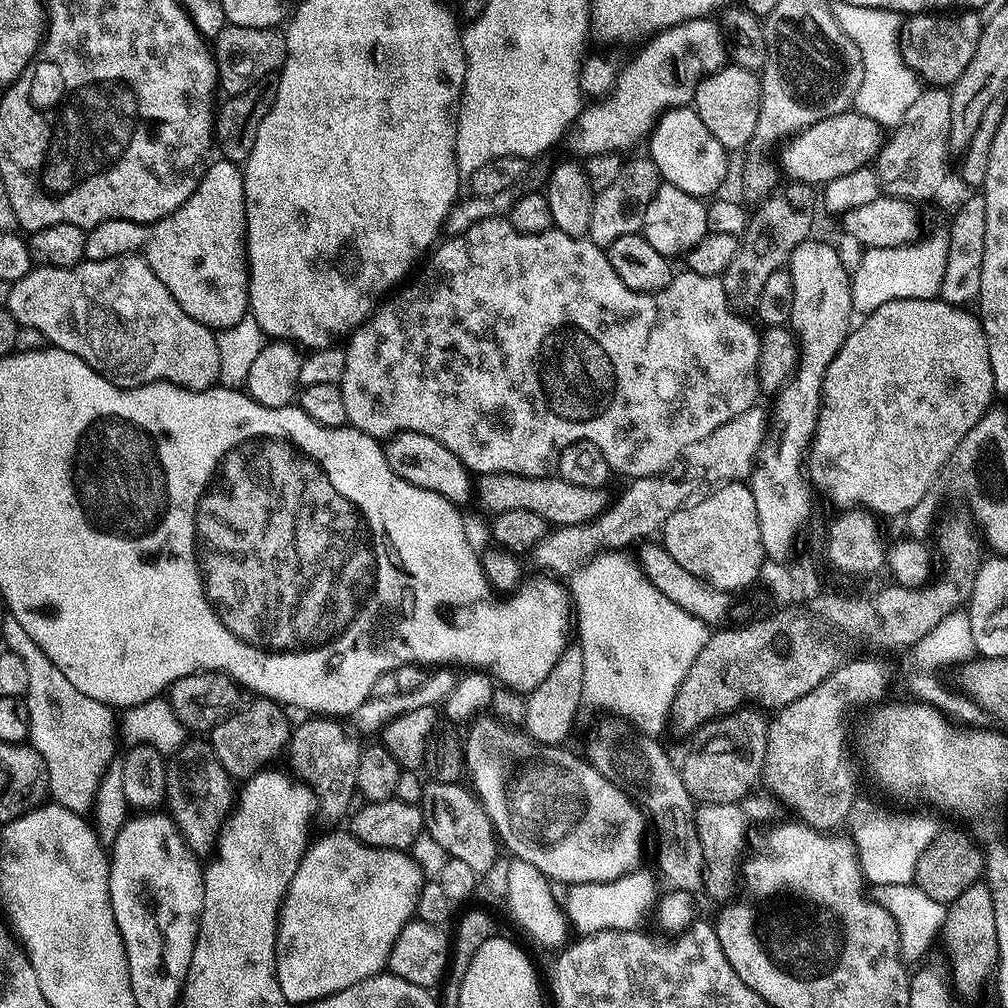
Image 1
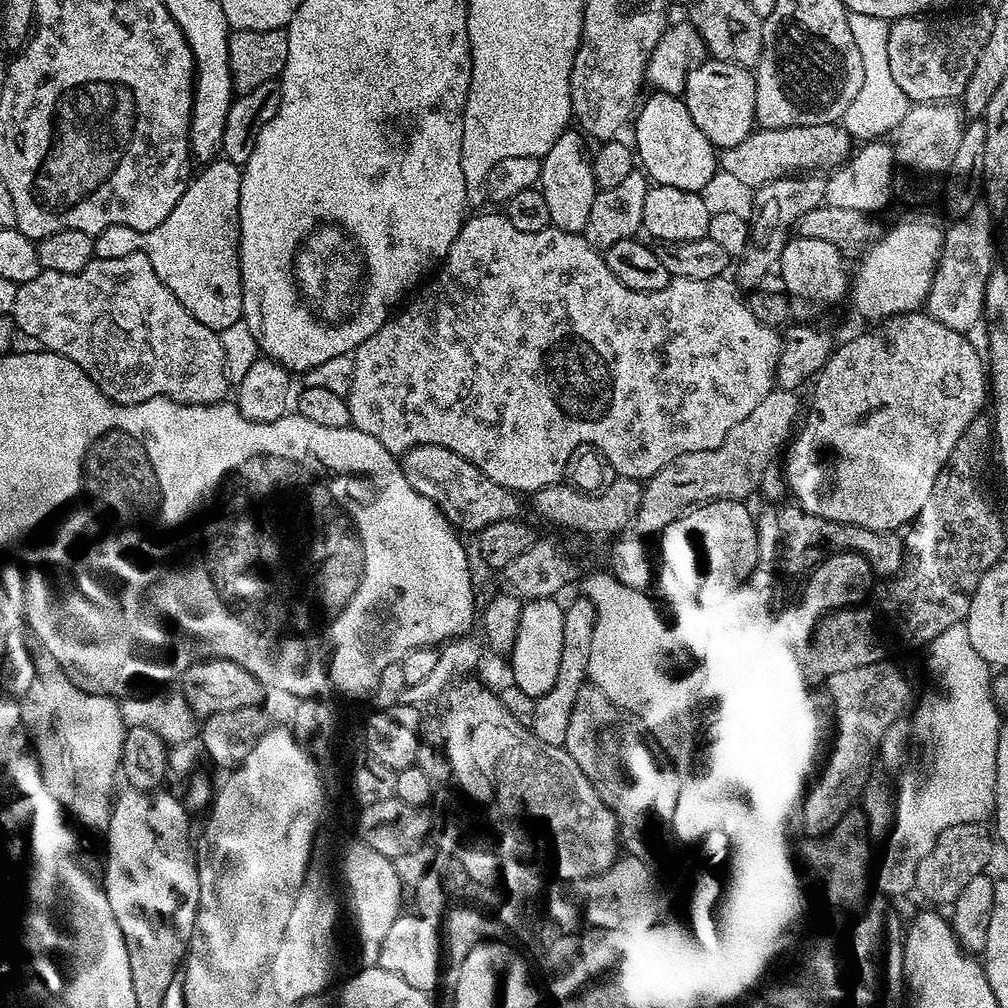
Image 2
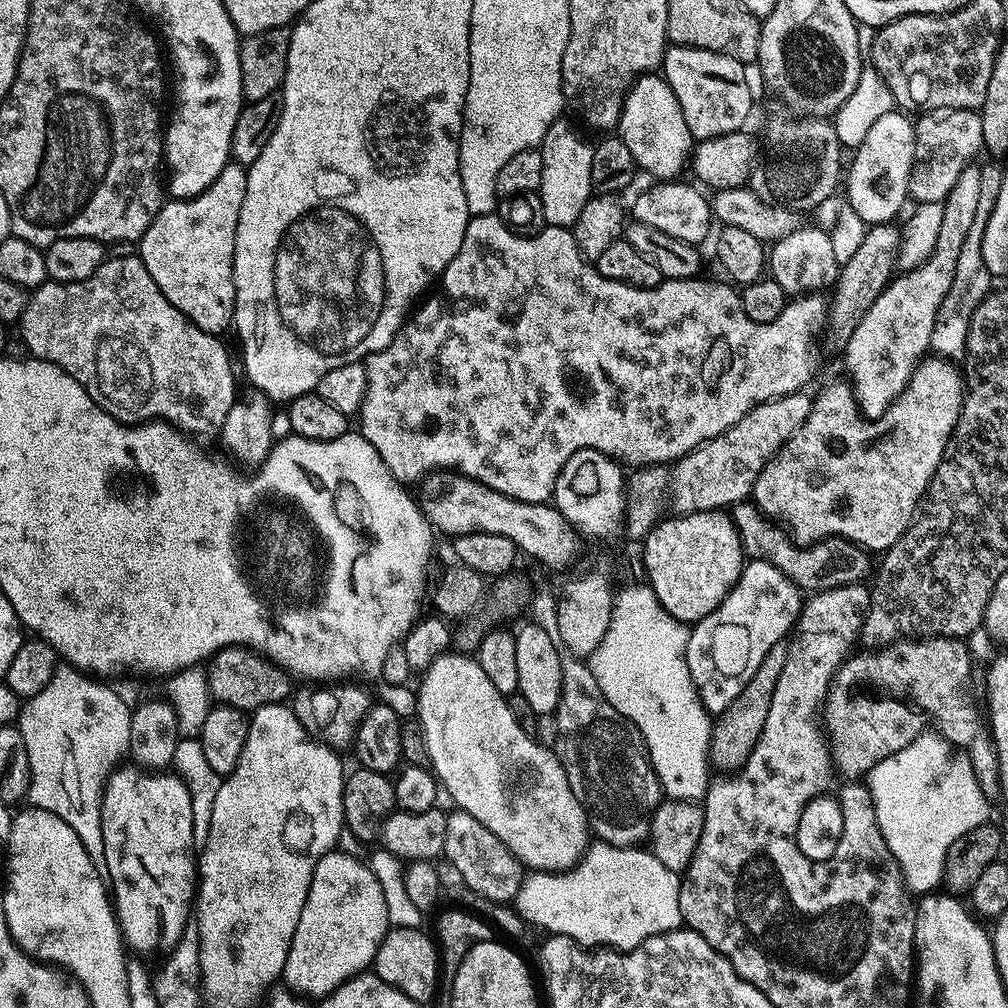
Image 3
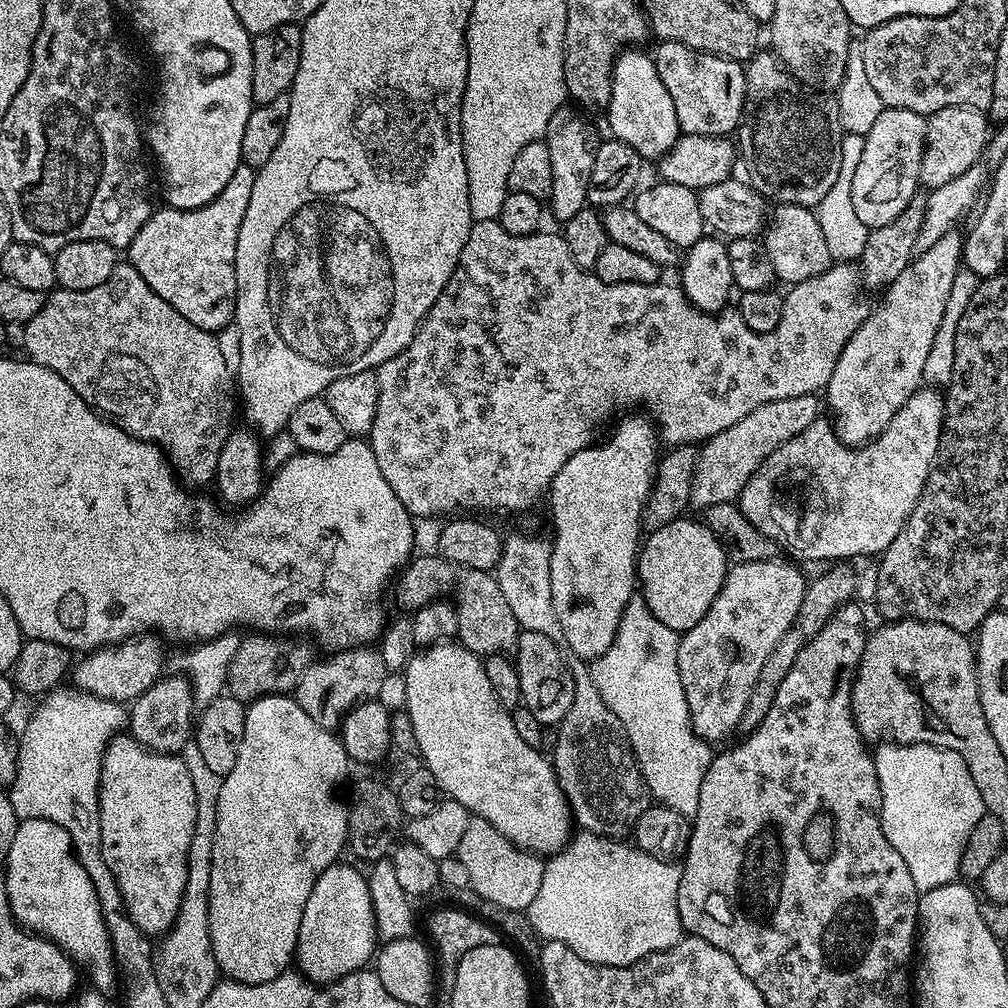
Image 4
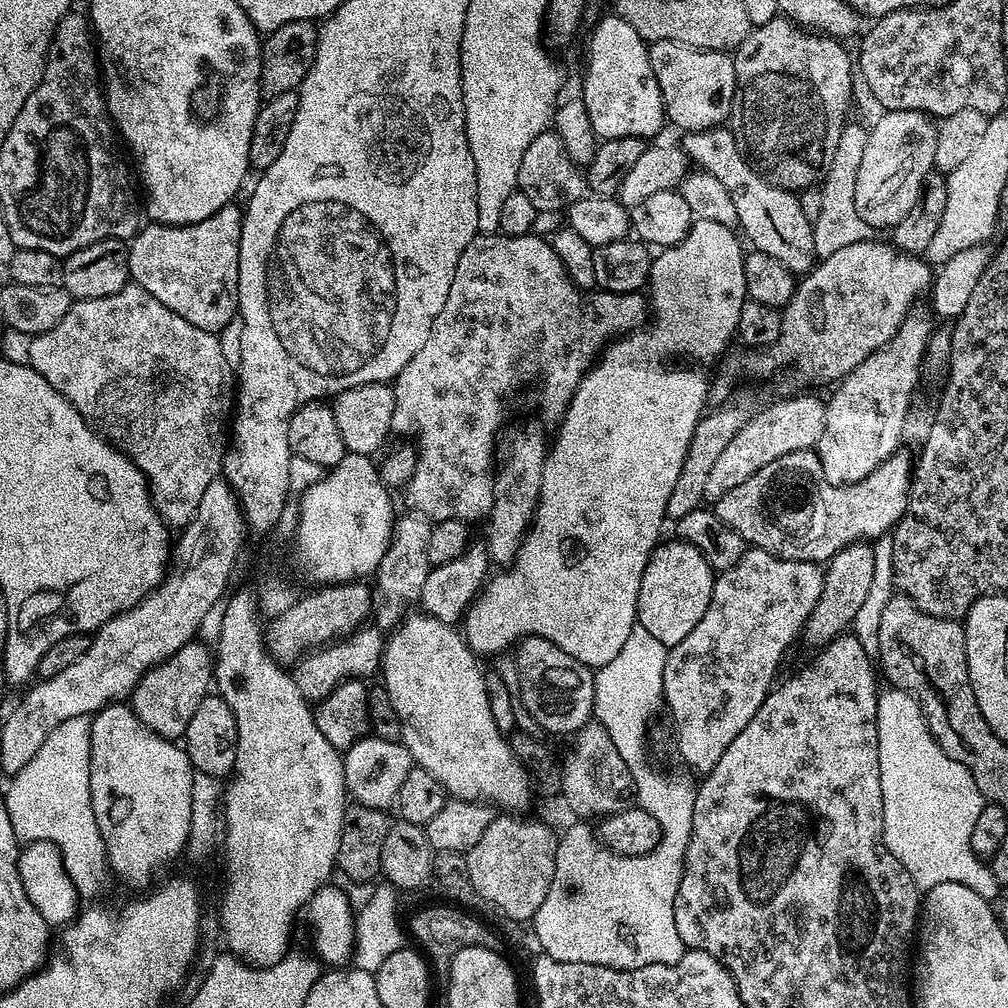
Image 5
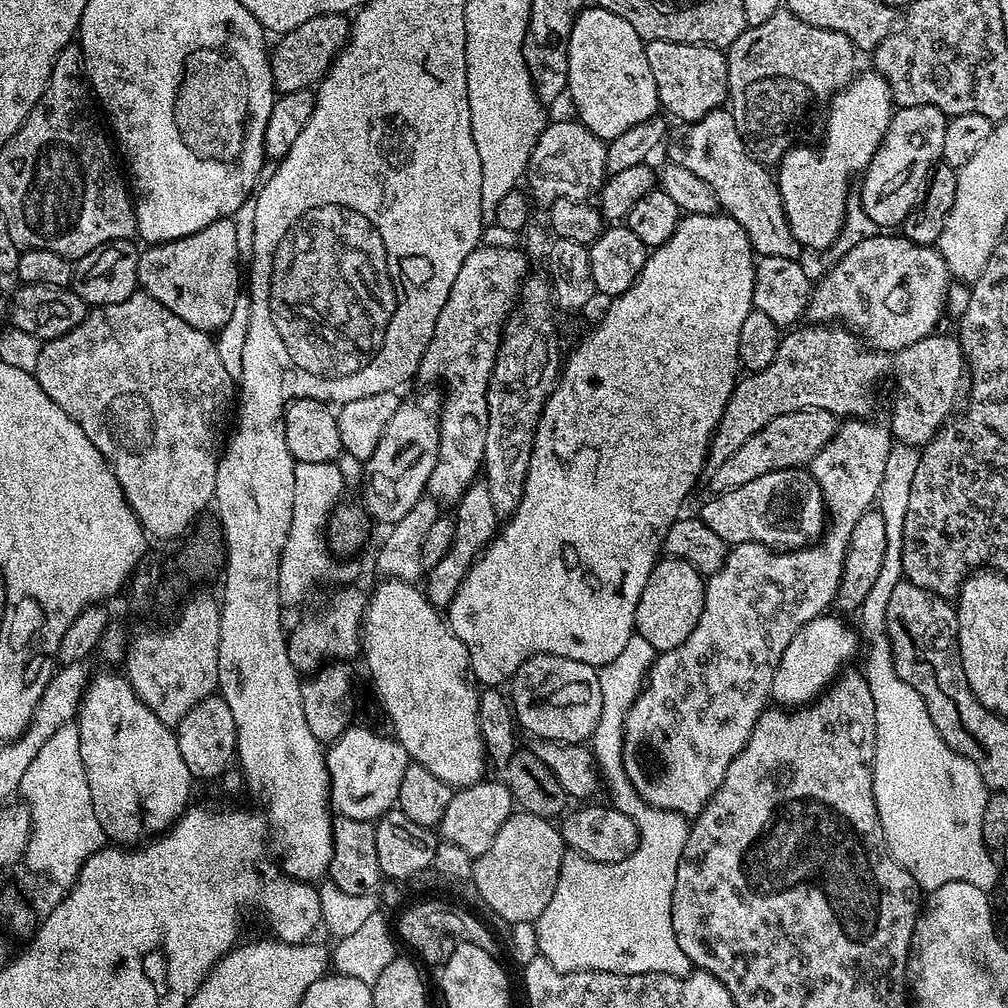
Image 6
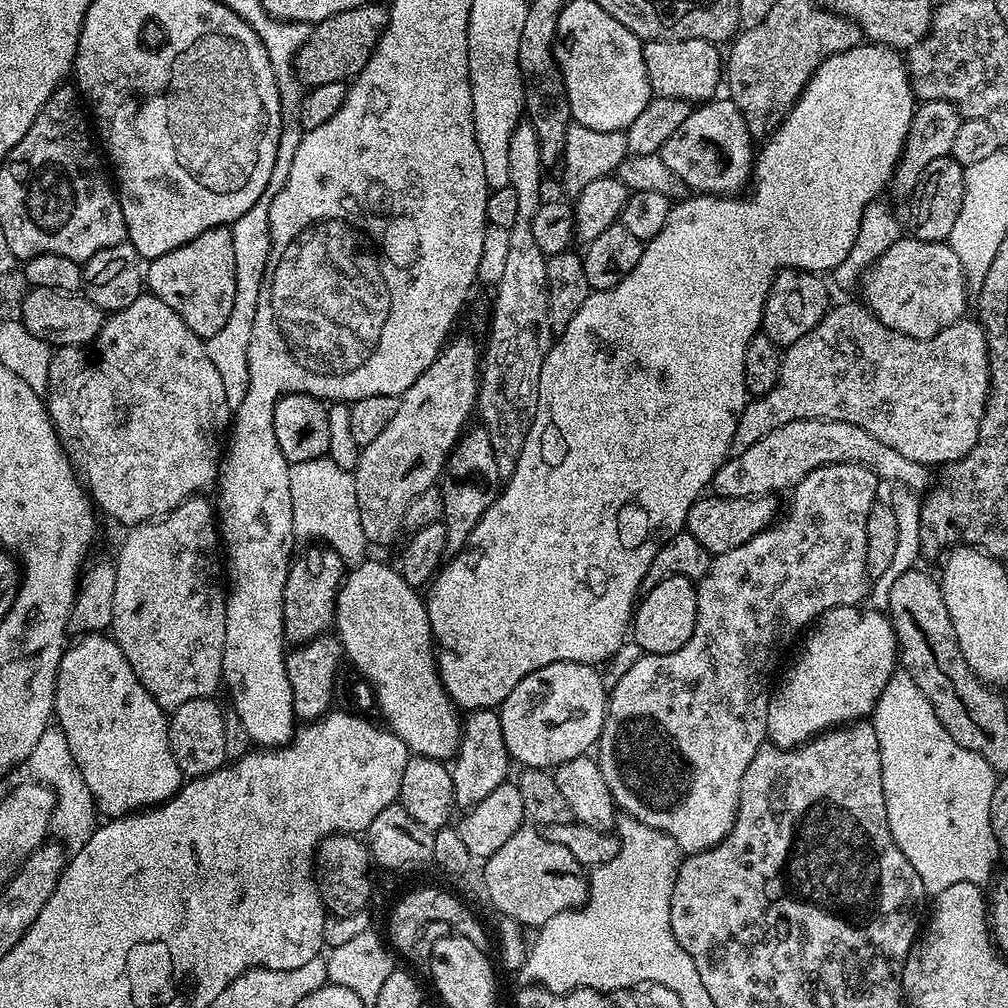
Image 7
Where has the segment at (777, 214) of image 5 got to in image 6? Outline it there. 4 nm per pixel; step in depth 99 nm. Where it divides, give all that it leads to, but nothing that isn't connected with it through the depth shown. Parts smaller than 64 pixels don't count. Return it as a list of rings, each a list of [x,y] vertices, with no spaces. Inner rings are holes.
[[[717,110],[697,120],[677,123],[666,137],[667,148],[667,159],[671,163],[686,166],[686,170],[698,174],[702,182],[710,185],[720,208],[742,226],[752,243],[753,253],[793,258],[801,255],[802,245],[788,225],[777,181],[765,165],[744,151],[731,111]]]

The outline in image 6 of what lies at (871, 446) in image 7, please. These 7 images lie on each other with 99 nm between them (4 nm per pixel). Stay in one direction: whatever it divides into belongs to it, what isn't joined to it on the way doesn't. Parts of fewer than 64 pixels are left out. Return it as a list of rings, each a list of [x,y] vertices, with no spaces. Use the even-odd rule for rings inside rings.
[[[826,410],[795,412],[774,418],[774,422],[762,426],[762,430],[754,434],[754,438],[742,442],[742,446],[738,446],[738,450],[730,454],[730,458],[726,458],[726,462],[722,462],[718,470],[710,473],[713,488],[711,491],[716,494],[729,492],[779,468],[798,468],[807,465],[832,441],[837,427],[837,417]]]

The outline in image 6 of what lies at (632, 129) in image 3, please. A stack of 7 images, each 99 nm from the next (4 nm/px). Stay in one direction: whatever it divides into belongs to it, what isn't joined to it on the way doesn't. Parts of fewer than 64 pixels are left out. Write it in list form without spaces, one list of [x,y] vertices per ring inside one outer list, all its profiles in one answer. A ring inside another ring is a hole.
[[[585,7],[574,22],[572,33],[568,39],[568,86],[567,95],[572,95],[572,104],[576,107],[575,115],[580,123],[585,124],[595,136],[607,142],[622,130],[630,130],[630,126],[651,120],[657,115],[660,99],[654,86],[654,74],[650,74],[650,62],[646,62],[644,53],[645,41],[626,22],[626,18],[618,18],[605,8]]]

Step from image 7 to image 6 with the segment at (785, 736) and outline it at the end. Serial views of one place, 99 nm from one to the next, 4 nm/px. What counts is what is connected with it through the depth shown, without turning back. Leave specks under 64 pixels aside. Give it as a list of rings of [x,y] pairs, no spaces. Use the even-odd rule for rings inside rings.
[[[839,615],[816,616],[804,628],[794,634],[786,654],[782,654],[779,666],[772,679],[771,699],[780,706],[804,706],[821,695],[841,675],[844,663],[856,652],[858,632],[847,628]],[[841,667],[841,668],[840,668]],[[792,704],[792,705],[788,705]]]

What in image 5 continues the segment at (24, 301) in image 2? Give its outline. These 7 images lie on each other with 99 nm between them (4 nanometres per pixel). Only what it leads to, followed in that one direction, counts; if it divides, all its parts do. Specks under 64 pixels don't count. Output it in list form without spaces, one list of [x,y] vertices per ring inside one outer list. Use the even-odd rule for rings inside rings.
[[[129,282],[125,288],[118,290],[118,294],[110,294],[110,298],[90,298],[73,302],[58,326],[32,337],[28,364],[38,374],[42,374],[42,378],[46,378],[46,382],[50,382],[50,386],[54,386],[58,394],[65,396],[76,407],[83,420],[87,420],[97,432],[114,442],[115,447],[137,464],[148,480],[148,491],[156,513],[164,519],[169,529],[183,529],[184,525],[192,521],[198,510],[198,502],[202,502],[202,493],[206,486],[210,486],[210,482],[214,482],[221,475],[226,445],[230,440],[230,421],[234,416],[234,369],[228,365],[222,354],[219,335],[186,322],[186,318],[174,314],[174,310],[162,306],[162,302],[154,298],[154,294],[150,294],[150,290]]]

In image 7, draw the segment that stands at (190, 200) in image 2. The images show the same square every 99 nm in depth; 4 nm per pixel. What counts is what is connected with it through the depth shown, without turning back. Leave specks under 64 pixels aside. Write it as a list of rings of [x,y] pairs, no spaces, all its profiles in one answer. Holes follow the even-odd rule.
[[[231,227],[208,228],[193,240],[147,261],[146,288],[151,295],[166,302],[196,336],[207,338],[218,334],[226,326],[230,310],[234,310],[236,263]]]

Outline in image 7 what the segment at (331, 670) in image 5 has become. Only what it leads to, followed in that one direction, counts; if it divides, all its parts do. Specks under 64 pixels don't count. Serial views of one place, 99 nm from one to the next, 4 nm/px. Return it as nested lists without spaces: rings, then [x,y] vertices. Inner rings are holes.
[[[312,546],[309,552],[304,552],[293,559],[284,587],[284,639],[289,645],[307,644],[309,640],[331,633],[336,623],[336,595],[340,593],[342,577],[346,565],[336,552],[327,546]]]

